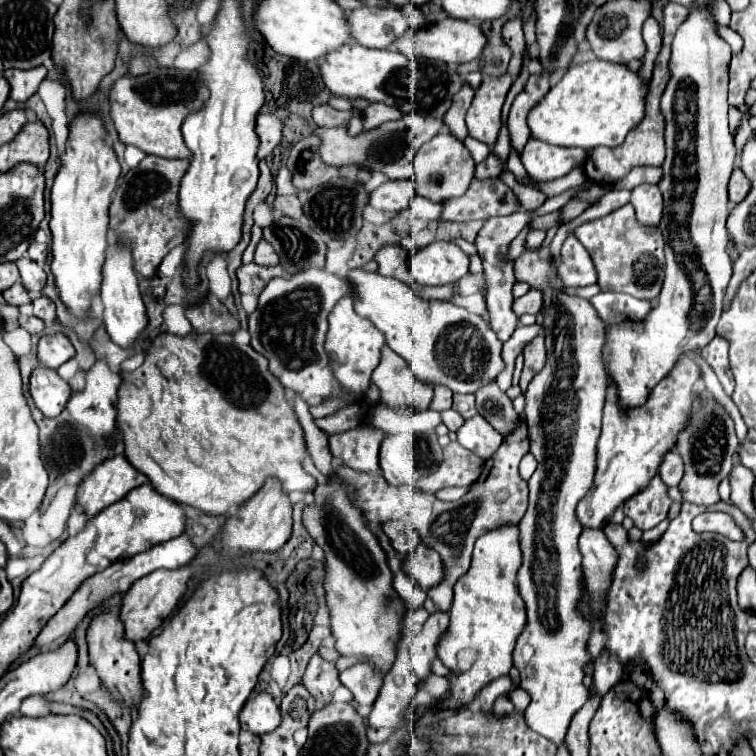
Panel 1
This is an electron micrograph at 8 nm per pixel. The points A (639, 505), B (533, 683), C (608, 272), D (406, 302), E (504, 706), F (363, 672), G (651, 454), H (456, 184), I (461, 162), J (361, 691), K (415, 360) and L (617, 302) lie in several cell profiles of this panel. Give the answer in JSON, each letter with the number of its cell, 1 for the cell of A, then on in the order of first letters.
{"A":1,"B":2,"C":3,"D":4,"E":5,"F":6,"G":7,"H":8,"I":8,"J":6,"K":4,"L":9}

